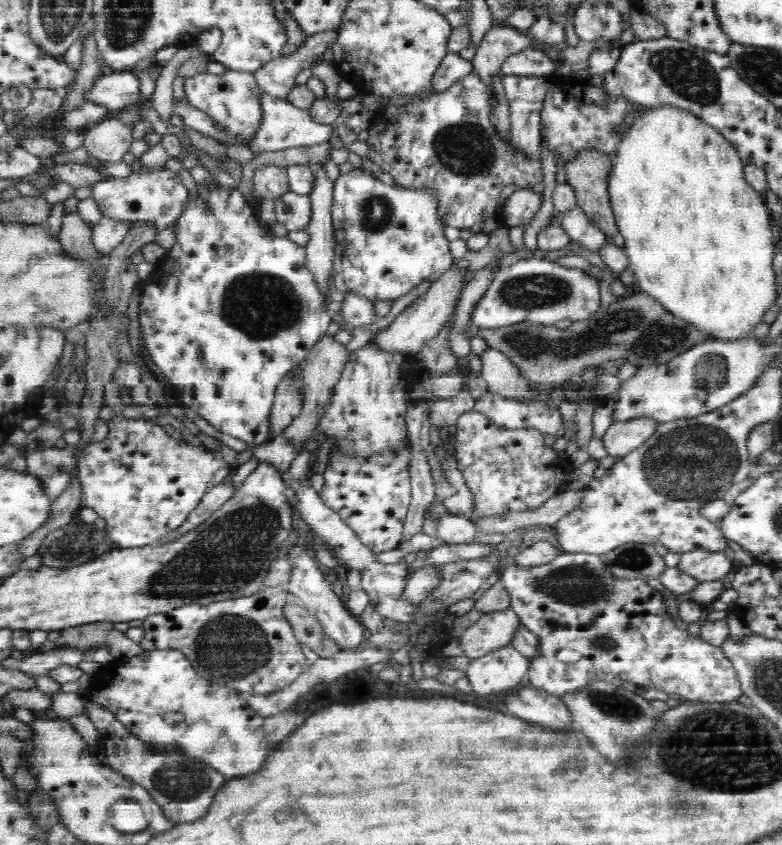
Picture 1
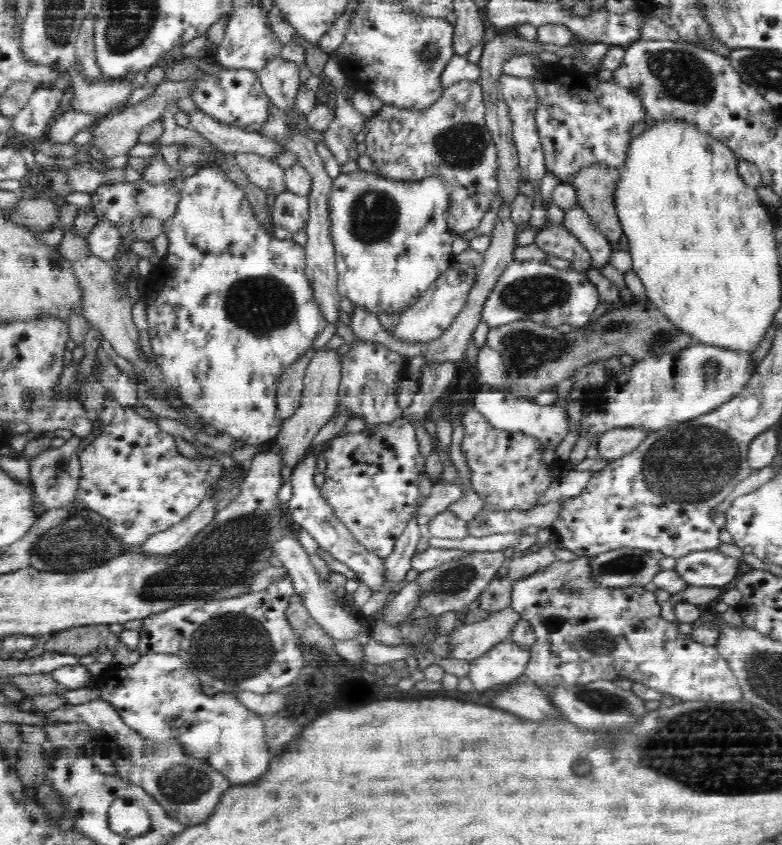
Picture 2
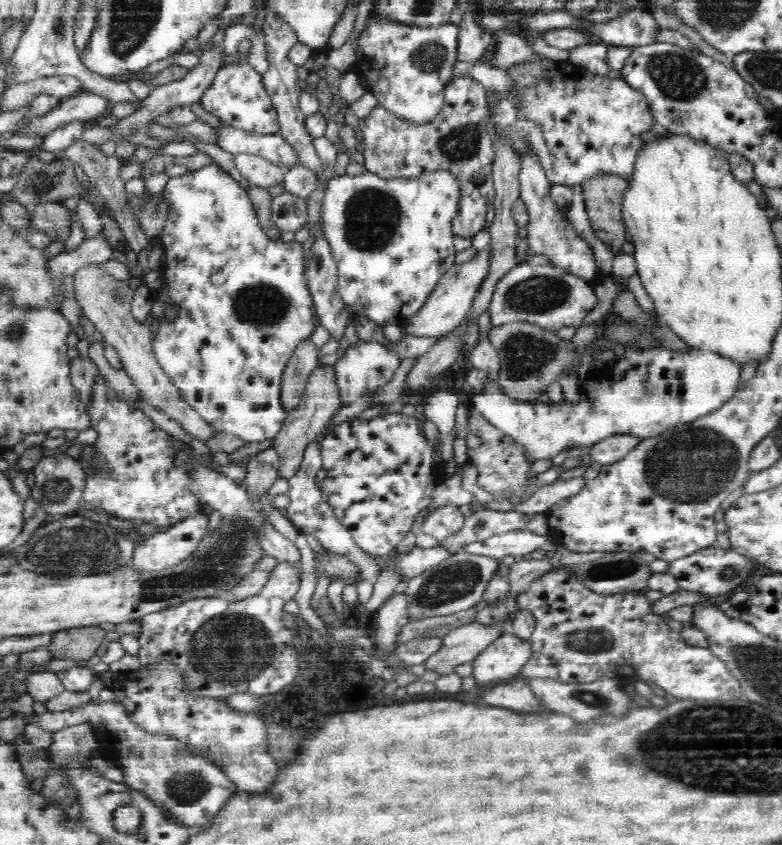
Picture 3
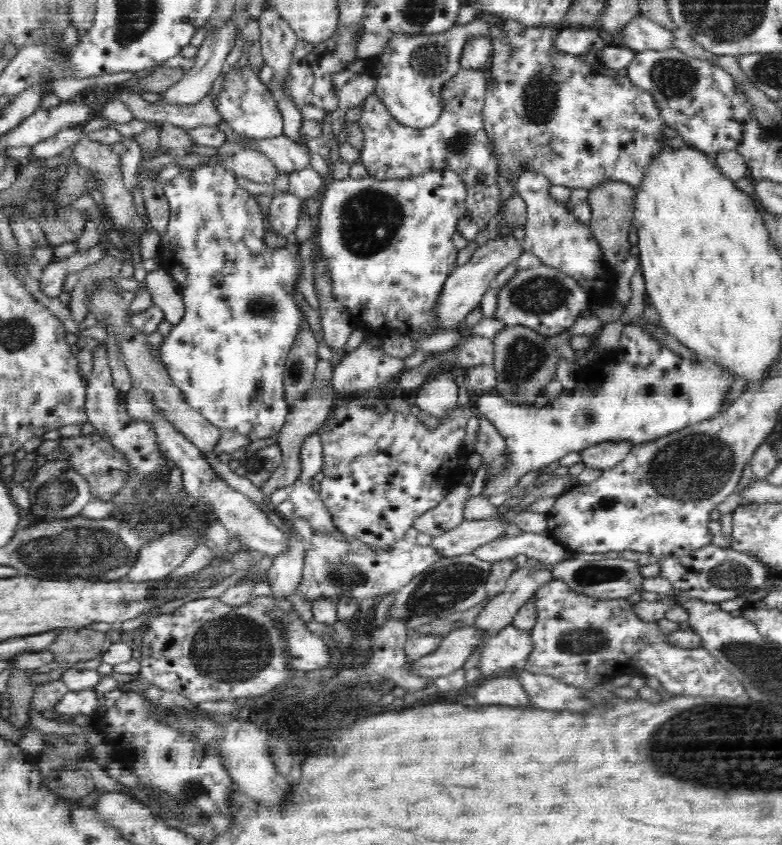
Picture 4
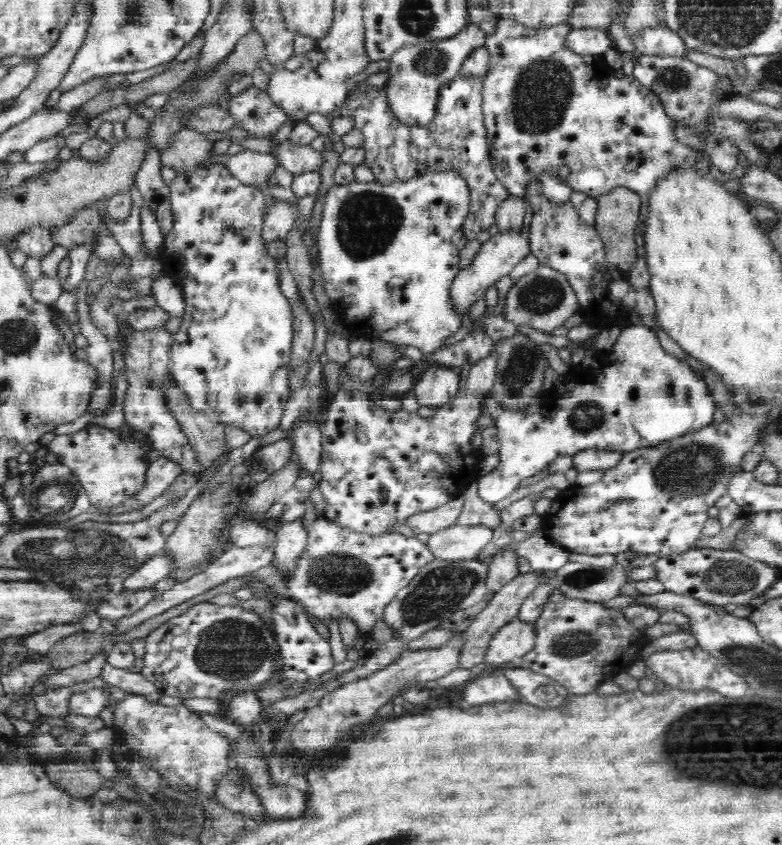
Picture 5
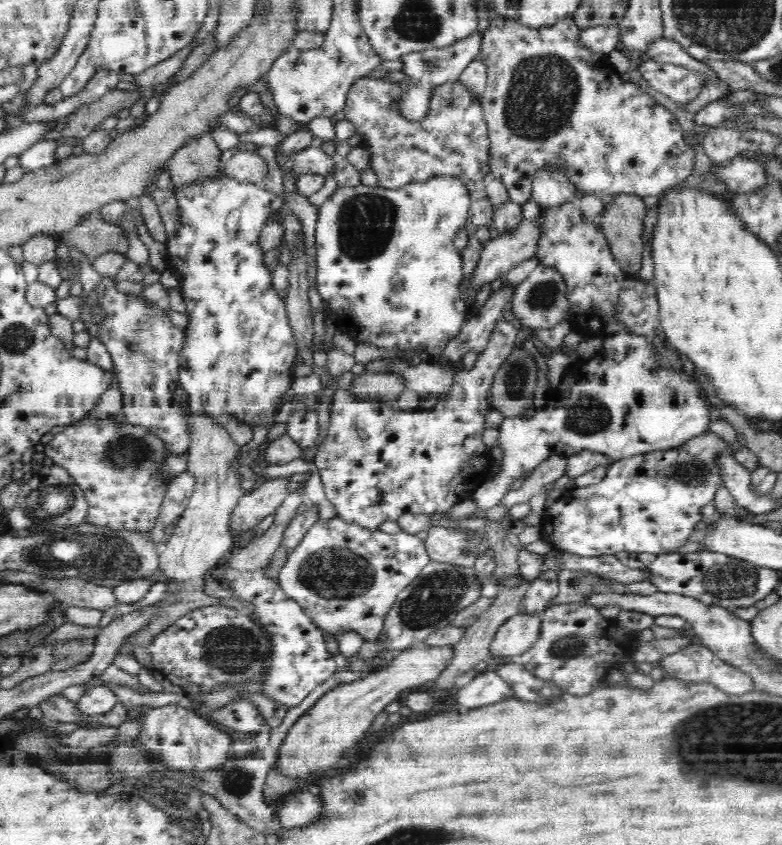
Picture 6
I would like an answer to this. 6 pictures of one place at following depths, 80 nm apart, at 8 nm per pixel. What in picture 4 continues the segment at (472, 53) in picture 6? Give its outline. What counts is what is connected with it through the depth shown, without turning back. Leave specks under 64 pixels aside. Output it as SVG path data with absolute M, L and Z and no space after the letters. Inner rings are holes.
M482 16L465 25L458 25L450 33L430 37L404 37L392 44L390 50L383 54L377 63L377 69L372 74L380 80L375 93L382 98L387 109L396 120L406 126L416 129L426 129L432 126L440 116L441 92L444 85L454 78L461 69L461 58L466 48L474 40L486 39L489 34L490 18Z

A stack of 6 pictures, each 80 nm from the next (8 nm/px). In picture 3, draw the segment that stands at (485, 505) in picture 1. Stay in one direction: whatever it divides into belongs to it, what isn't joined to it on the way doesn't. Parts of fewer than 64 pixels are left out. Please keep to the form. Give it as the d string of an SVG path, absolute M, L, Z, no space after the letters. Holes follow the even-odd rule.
M471 409L469 412L469 434L466 437L468 447L469 464L474 464L479 471L477 484L491 493L504 493L515 491L509 499L514 503L518 495L525 492L529 485L534 483L535 478L526 480L525 477L530 469L530 463L525 455L517 448L516 443L510 437L504 435L492 423L488 422L480 413Z

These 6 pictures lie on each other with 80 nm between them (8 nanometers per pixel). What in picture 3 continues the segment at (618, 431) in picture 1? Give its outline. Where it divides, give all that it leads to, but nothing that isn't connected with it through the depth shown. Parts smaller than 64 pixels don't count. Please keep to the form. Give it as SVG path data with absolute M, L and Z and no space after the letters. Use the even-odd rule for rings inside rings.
M608 437L597 442L589 451L592 466L601 468L610 466L624 459L636 446L638 440L634 437Z

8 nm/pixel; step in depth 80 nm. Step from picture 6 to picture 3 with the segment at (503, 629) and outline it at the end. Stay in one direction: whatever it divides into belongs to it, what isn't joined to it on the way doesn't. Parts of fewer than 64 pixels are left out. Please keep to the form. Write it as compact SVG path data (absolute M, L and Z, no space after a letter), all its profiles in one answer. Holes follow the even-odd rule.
M505 627L474 660L473 677L477 685L517 677L522 666L532 657L532 652L531 639L520 638Z

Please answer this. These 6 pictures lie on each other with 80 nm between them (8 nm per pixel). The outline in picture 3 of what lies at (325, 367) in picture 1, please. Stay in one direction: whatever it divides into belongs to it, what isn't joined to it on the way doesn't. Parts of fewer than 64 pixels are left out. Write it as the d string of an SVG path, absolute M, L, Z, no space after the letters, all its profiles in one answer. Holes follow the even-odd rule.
M318 366L312 373L312 376L310 376L304 398L301 398L296 408L287 411L287 417L284 419L280 432L273 438L273 446L279 455L277 479L290 480L299 472L303 461L303 453L307 448L306 444L310 440L320 437L320 433L324 432L326 424L328 424L341 406L341 397L339 396L332 367L321 368Z

